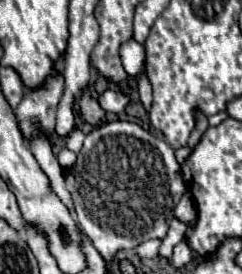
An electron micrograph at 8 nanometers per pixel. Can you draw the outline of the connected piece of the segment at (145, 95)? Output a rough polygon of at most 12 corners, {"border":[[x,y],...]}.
{"border":[[140,75],[140,103],[148,113],[152,107],[152,87],[146,75]]}

